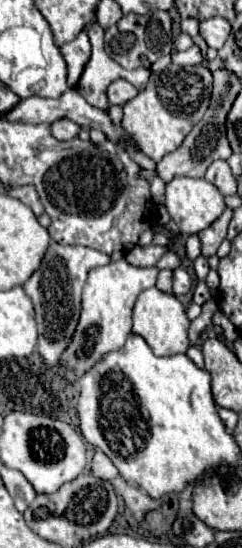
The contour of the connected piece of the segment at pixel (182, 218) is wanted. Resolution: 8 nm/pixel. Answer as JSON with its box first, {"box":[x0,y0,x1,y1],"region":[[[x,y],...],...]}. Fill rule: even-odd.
{"box":[166,177,224,235],"region":[[[176,177],[166,185],[166,209],[184,235],[210,227],[224,211],[224,197],[204,179]]]}

